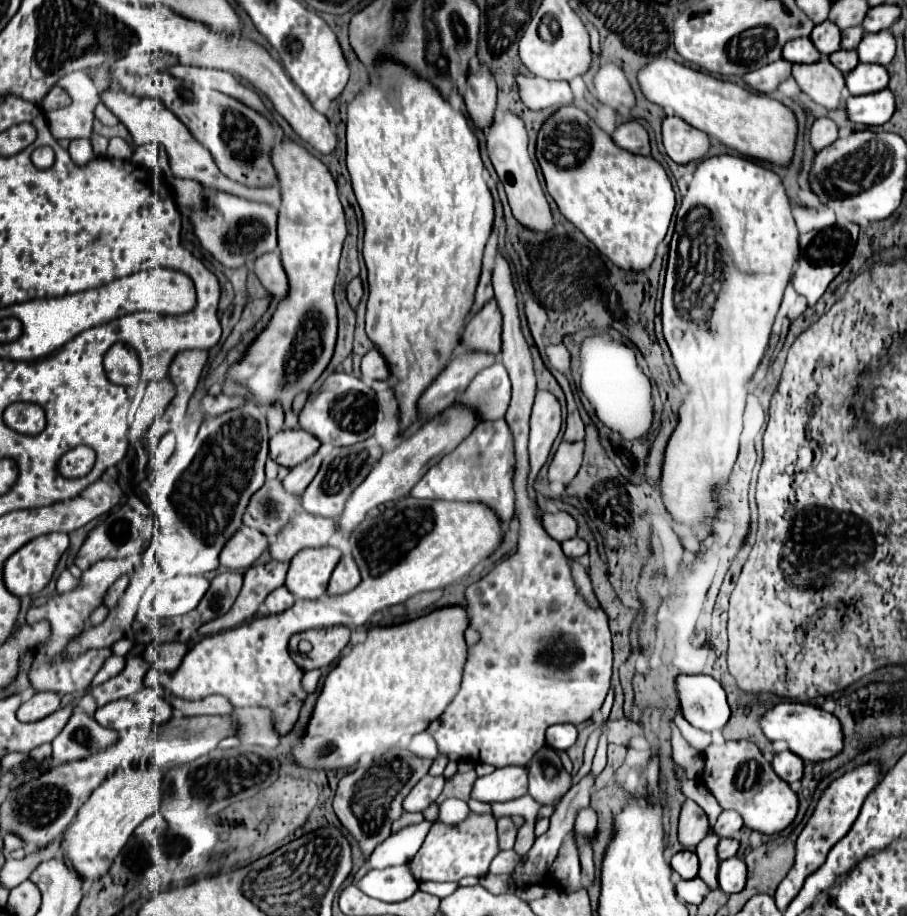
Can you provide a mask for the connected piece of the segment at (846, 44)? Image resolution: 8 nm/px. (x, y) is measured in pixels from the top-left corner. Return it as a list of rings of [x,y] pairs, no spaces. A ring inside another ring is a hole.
[[[859,25],[859,27],[849,27],[843,31],[843,39],[841,39],[841,47],[843,49],[857,49],[857,45],[861,43],[865,35],[865,29]]]

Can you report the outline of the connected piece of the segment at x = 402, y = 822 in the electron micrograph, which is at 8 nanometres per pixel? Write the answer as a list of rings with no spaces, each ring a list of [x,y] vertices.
[[[403,813],[403,817],[393,823],[393,833],[397,833],[399,829],[403,829],[407,825],[417,825],[421,821],[423,821],[423,815],[421,813]]]

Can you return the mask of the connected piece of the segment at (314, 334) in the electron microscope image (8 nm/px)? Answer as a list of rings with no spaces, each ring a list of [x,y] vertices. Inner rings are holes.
[[[287,137],[271,149],[271,155],[281,187],[281,259],[277,251],[265,253],[253,261],[253,273],[267,293],[277,299],[285,299],[287,295],[289,297],[283,301],[283,307],[275,311],[261,337],[257,337],[257,341],[249,347],[247,357],[229,369],[229,377],[249,387],[257,405],[277,401],[283,405],[283,409],[289,409],[293,397],[299,391],[311,389],[311,385],[319,379],[333,357],[337,341],[337,309],[333,287],[337,279],[341,247],[347,237],[347,227],[335,179],[315,155]]]

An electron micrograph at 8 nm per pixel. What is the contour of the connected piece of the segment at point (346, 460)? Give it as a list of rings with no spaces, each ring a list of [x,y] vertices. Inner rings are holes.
[[[375,439],[361,441],[353,447],[335,447],[325,457],[325,461],[323,461],[319,473],[315,475],[315,479],[311,481],[311,485],[305,489],[303,509],[313,515],[321,515],[321,517],[339,517],[345,509],[347,499],[351,497],[349,493],[353,493],[357,489],[357,485],[361,485],[365,481],[365,477],[369,475],[373,465],[381,459],[381,455],[383,455],[383,449],[379,447],[379,443]]]

